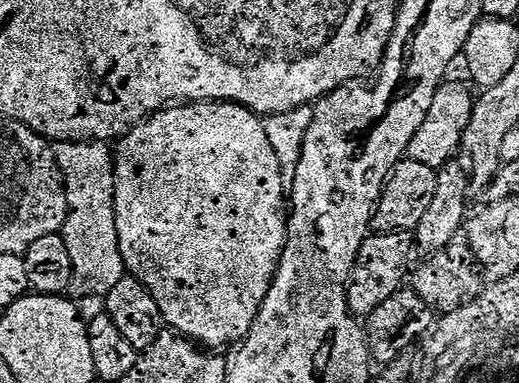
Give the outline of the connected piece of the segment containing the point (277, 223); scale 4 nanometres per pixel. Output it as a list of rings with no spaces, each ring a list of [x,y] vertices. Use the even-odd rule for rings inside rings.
[[[190,101],[185,105],[171,105],[129,128],[126,134],[117,140],[113,157],[114,220],[122,260],[127,272],[152,293],[165,326],[206,349],[222,349],[218,347],[226,347],[234,342],[237,344],[245,339],[260,313],[260,305],[264,305],[264,297],[268,297],[268,289],[278,271],[278,262],[286,244],[288,185],[282,179],[282,166],[276,149],[272,149],[272,143],[268,139],[265,122],[239,103]]]

